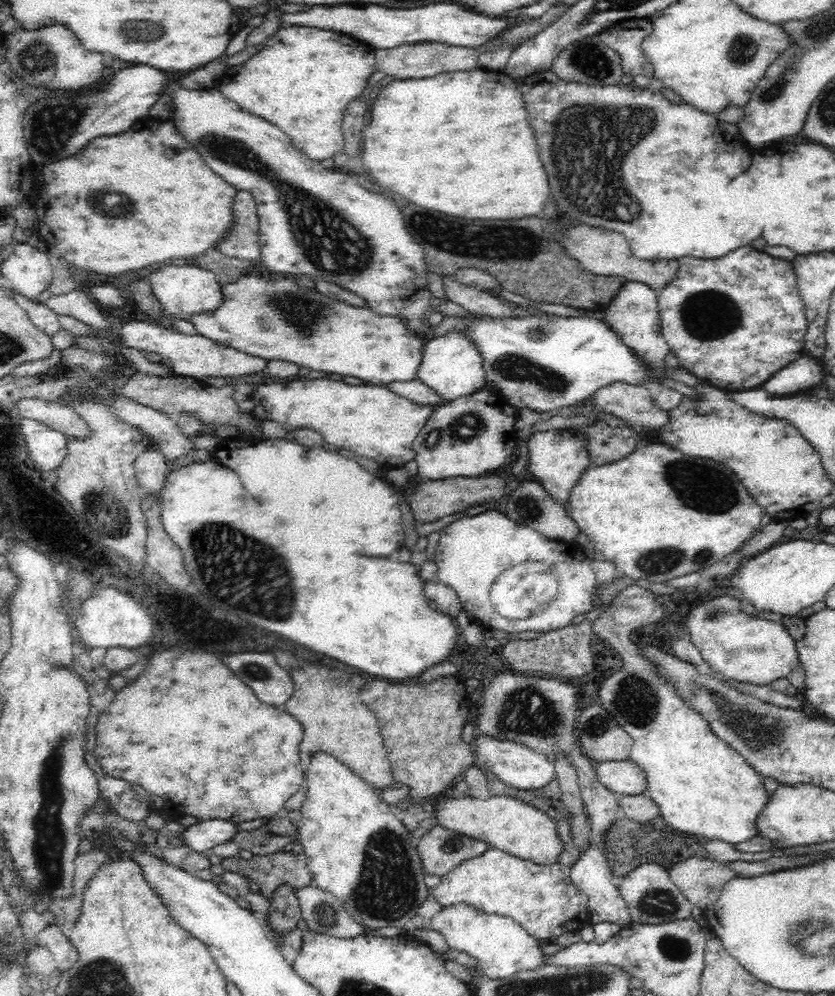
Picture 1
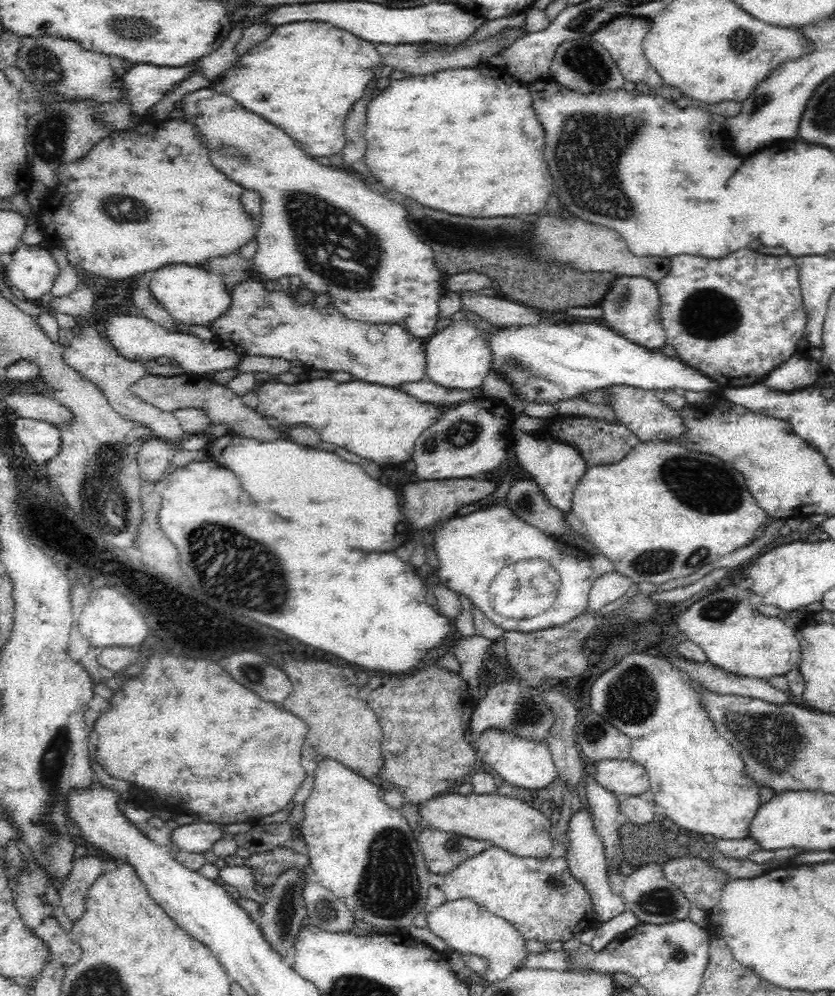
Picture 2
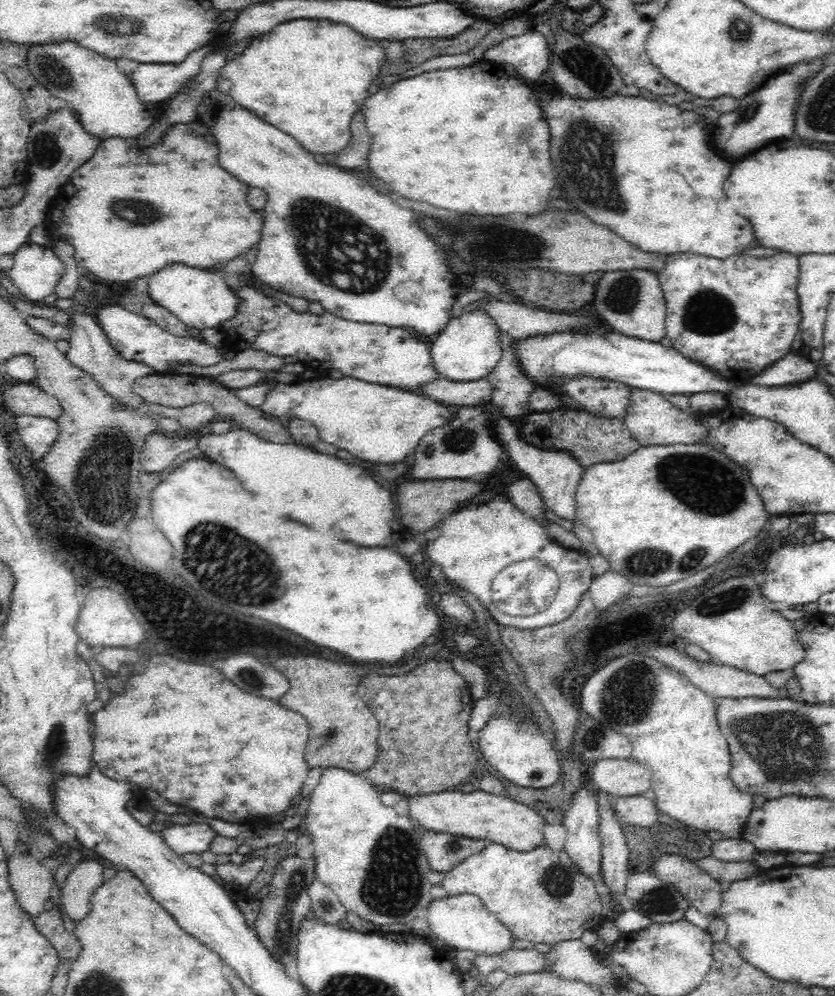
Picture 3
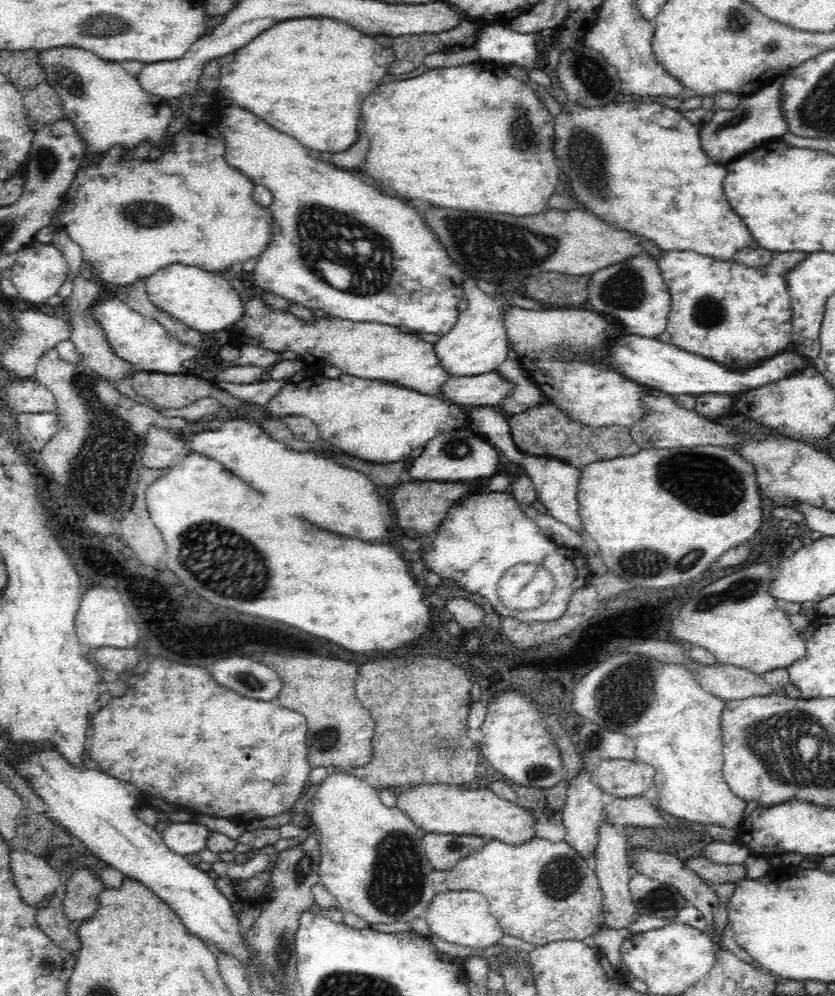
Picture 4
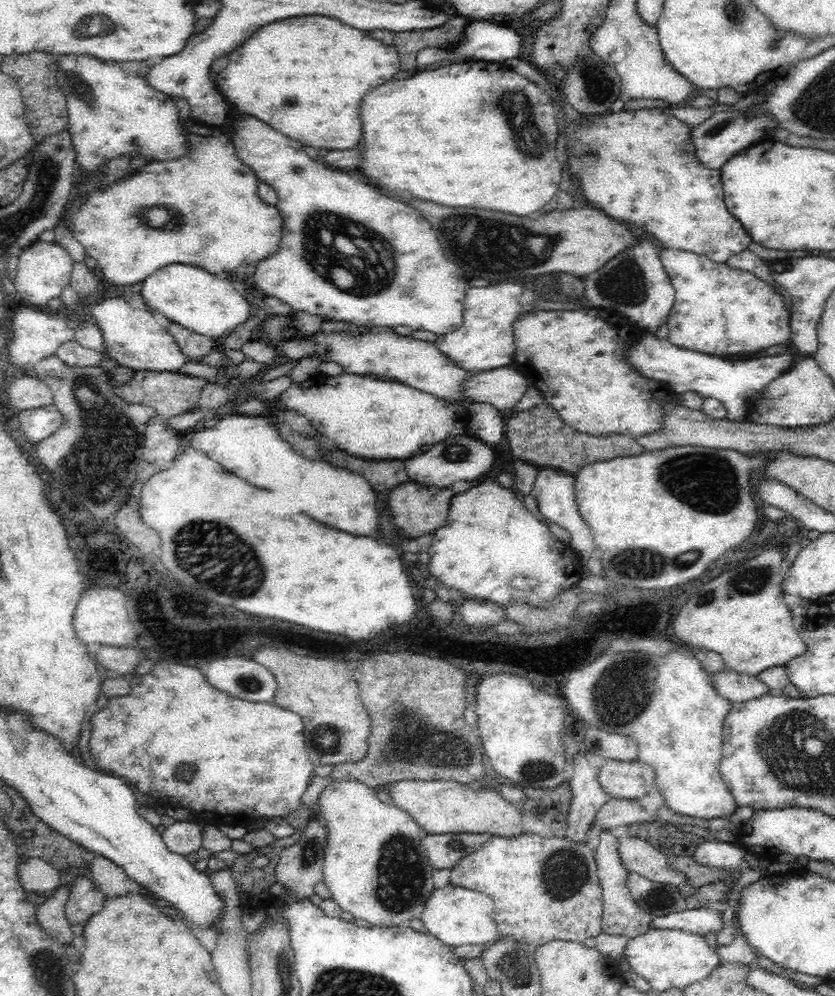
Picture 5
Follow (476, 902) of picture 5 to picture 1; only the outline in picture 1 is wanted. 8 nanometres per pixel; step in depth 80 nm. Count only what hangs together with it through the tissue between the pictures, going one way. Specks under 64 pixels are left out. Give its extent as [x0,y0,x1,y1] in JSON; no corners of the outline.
[430,902,544,979]

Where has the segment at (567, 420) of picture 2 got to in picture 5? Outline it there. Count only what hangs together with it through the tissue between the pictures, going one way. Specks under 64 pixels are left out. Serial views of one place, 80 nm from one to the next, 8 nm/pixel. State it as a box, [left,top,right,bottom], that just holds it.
[504,402,642,475]

